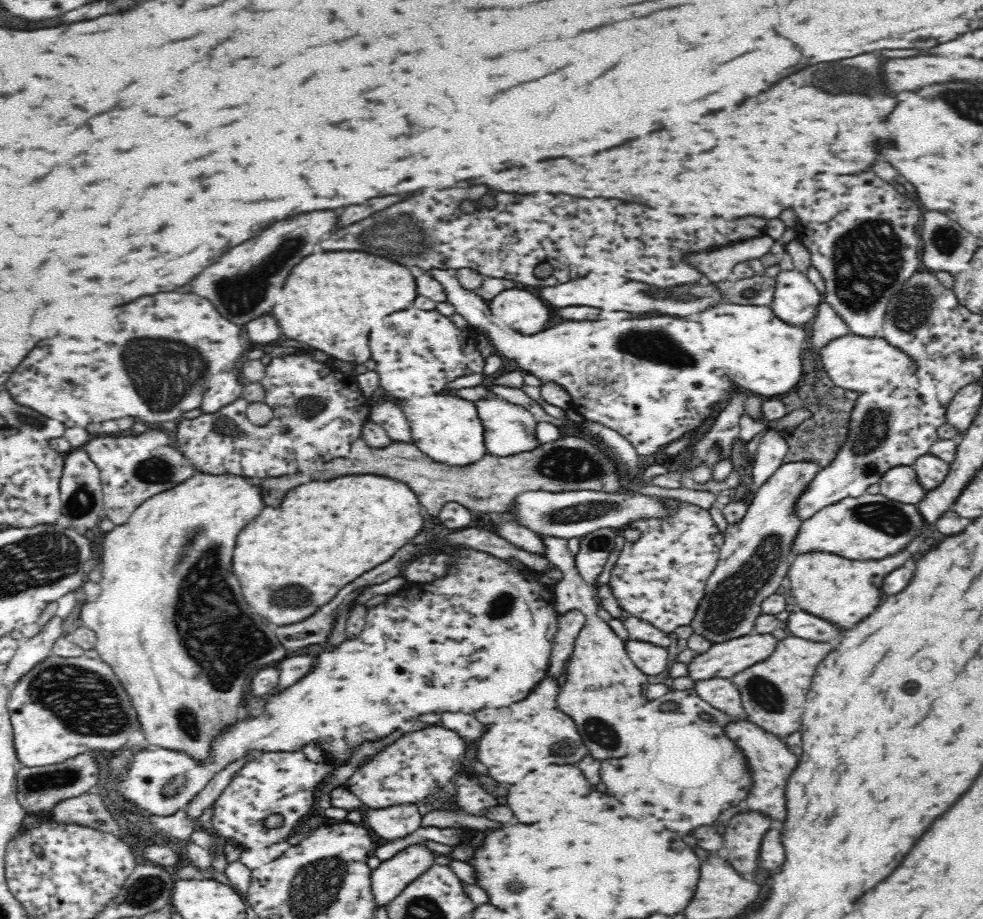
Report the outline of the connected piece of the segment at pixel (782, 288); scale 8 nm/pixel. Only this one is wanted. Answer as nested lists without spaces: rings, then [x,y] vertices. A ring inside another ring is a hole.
[[[781,270],[775,276],[772,310],[782,322],[807,329],[823,298],[815,284],[801,272]]]

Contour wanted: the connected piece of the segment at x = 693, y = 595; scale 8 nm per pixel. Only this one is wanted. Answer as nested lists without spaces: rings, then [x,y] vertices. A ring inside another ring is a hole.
[[[662,498],[662,507],[668,509],[663,517],[638,517],[627,524],[625,528],[638,530],[640,538],[636,542],[624,541],[607,583],[622,610],[626,610],[631,617],[644,620],[654,628],[669,633],[678,626],[688,626],[696,614],[708,577],[718,562],[725,537],[714,523],[709,510],[672,498]]]

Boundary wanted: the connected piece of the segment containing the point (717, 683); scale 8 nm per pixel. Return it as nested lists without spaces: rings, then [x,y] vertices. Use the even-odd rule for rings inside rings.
[[[712,678],[712,680],[698,680],[695,684],[698,695],[714,708],[728,712],[738,720],[746,718],[741,708],[741,696],[738,687],[732,679]]]

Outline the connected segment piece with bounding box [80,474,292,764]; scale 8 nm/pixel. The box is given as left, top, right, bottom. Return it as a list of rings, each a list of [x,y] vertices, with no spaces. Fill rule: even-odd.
[[[196,474],[190,480],[174,486],[172,490],[168,490],[162,495],[154,496],[145,504],[142,504],[132,513],[126,524],[114,526],[112,530],[106,533],[102,542],[102,577],[99,582],[101,592],[95,601],[85,602],[80,610],[83,626],[96,634],[97,646],[95,649],[99,654],[99,658],[108,666],[112,666],[116,678],[122,682],[124,690],[130,696],[130,702],[134,706],[134,710],[138,712],[138,722],[140,722],[140,728],[144,732],[148,746],[150,748],[183,752],[193,762],[199,762],[199,764],[212,760],[214,740],[218,736],[224,736],[230,726],[238,723],[238,708],[240,708],[242,686],[244,686],[246,676],[254,668],[260,668],[264,664],[276,665],[284,658],[292,656],[290,654],[291,650],[277,636],[275,624],[268,621],[268,619],[264,619],[257,612],[252,612],[252,608],[248,608],[248,604],[242,596],[242,590],[240,590],[240,582],[232,572],[232,562],[230,560],[232,560],[232,550],[236,546],[236,538],[238,538],[240,530],[244,530],[256,518],[256,514],[262,510],[260,508],[260,496],[256,496],[260,490],[254,482],[250,481],[250,478],[241,478],[241,476],[232,476],[230,474],[220,476]]]

